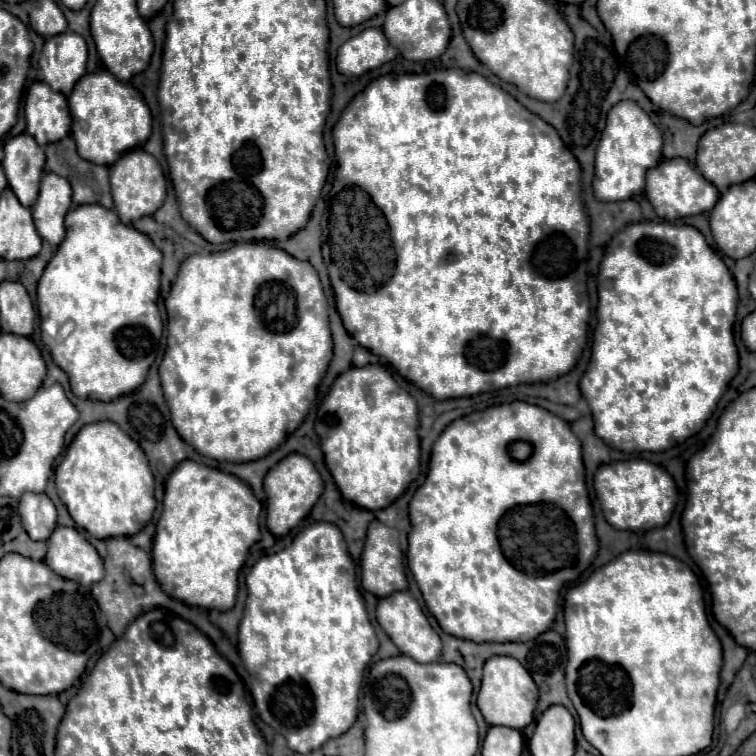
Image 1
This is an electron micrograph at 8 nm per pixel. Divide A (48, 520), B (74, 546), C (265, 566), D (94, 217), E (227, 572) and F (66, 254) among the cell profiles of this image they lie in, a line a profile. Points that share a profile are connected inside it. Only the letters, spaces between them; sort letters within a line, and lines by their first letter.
A
B
C
D F
E

